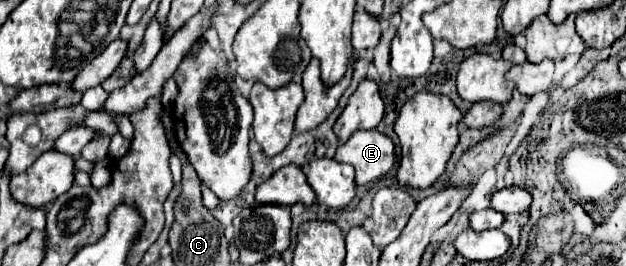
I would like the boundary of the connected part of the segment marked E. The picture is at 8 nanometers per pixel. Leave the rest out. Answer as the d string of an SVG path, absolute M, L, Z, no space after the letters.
M355 131L347 143L339 145L335 157L339 163L349 163L355 167L355 183L367 185L389 173L395 165L395 145L393 141L373 131Z

